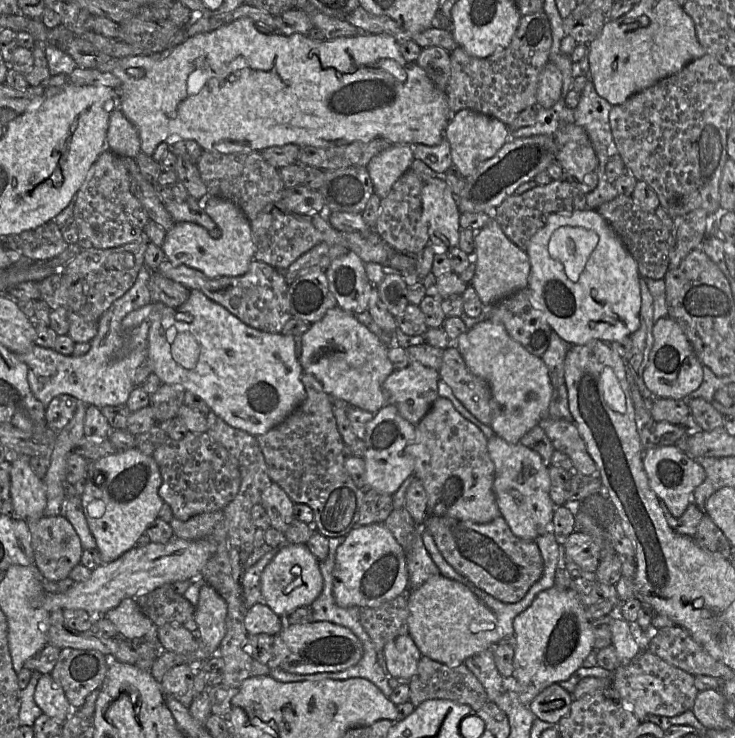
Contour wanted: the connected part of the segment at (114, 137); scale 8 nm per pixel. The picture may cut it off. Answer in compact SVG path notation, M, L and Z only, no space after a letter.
M120 109L110 114L106 142L118 156L135 158L141 152L138 130Z

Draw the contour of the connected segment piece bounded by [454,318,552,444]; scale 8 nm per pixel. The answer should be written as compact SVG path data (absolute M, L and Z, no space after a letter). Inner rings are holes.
M490 318L477 323L461 334L454 342L459 349L469 371L487 382L491 392L491 428L495 434L511 444L519 443L520 439L540 420L547 416L552 387L548 369L541 357L527 351L520 343L513 340L504 325Z

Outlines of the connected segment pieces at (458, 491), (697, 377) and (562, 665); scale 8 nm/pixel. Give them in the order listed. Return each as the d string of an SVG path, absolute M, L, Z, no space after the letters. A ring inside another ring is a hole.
M438 397L415 427L415 437L407 452L415 461L414 474L424 486L428 515L445 516L475 523L488 523L501 516L493 492L494 464L487 451L488 439L482 431L465 419L450 400Z
M669 316L658 319L653 326L654 343L643 373L646 387L654 397L685 399L703 381L703 368L693 346L680 325Z
M556 586L540 592L531 605L514 618L513 630L513 677L517 683L518 698L526 707L546 687L570 679L594 649L591 622L586 617L586 607L571 590L561 590Z

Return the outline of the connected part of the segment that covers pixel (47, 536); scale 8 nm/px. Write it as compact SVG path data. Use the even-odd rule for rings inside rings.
M61 515L43 516L26 520L31 535L34 564L45 581L57 582L69 576L71 570L80 563L82 544L70 522Z

